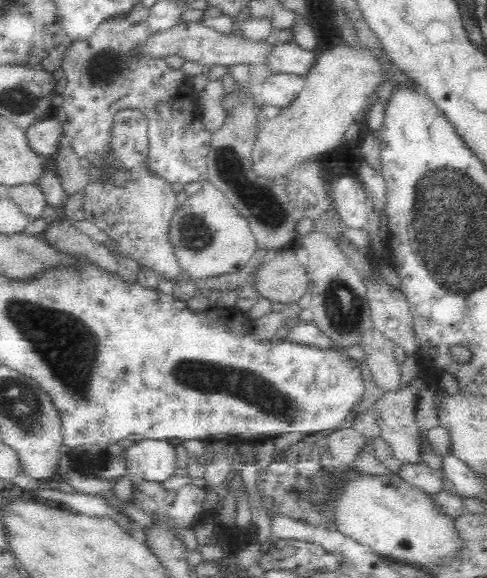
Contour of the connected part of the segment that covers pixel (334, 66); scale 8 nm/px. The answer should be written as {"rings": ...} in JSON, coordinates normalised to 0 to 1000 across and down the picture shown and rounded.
{"rings":[[[704,66],[663,85],[624,133],[624,154],[573,199],[544,213],[532,240],[522,246],[517,273],[532,303],[581,304],[606,282],[618,282],[639,268],[661,268],[704,247],[717,218],[752,197],[754,171],[774,164],[791,140],[815,159],[828,154],[871,157],[856,138],[803,104],[784,74],[782,88],[766,88],[741,73],[717,78]]]}

